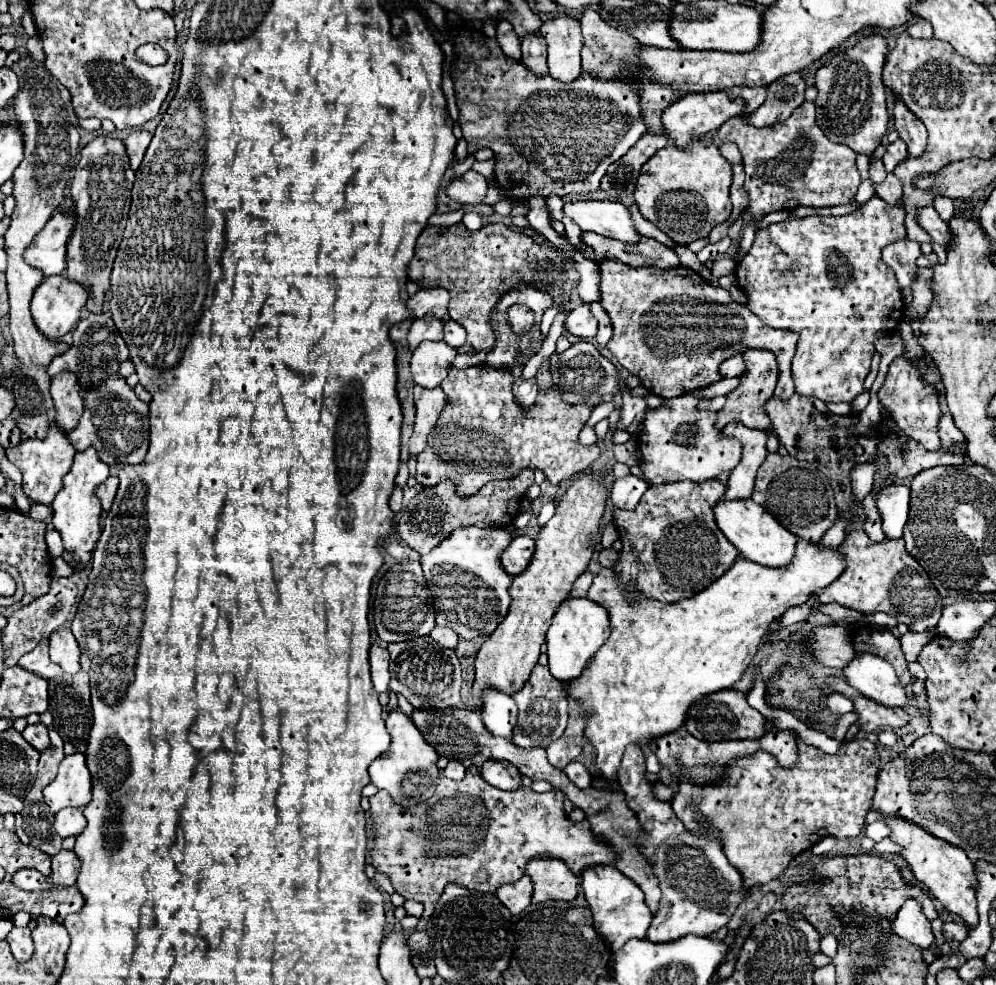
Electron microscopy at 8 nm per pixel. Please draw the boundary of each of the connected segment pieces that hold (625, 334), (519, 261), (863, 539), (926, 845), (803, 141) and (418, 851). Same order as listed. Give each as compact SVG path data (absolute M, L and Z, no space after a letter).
M602 259L600 263L600 303L604 311L610 315L614 335L608 341L610 353L618 359L618 363L628 369L632 375L638 375L642 385L662 397L672 399L676 395L684 395L696 389L704 389L716 381L720 381L718 365L736 353L744 353L746 349L768 349L778 359L778 383L774 395L780 399L788 399L792 395L792 375L790 363L798 345L798 335L794 331L772 329L762 323L746 305L736 303L730 293L722 287L712 287L704 281L696 271L688 267L676 269L658 269L658 267L626 267L616 259Z
M464 223L452 227L426 227L416 243L416 255L408 265L408 279L422 289L444 287L450 293L448 315L468 331L468 345L478 351L492 349L490 311L500 297L520 285L546 287L534 281L530 265L546 265L548 259L560 259L564 253L554 247L540 247L532 237L518 233L502 223L484 225L478 231L468 231Z
M856 529L846 535L840 549L846 559L846 571L820 593L820 603L838 603L864 615L884 611L916 633L936 627L942 615L942 597L932 587L928 573L904 551L902 539L874 543L862 529Z
M870 811L866 815L868 823L872 823L876 819L882 819L882 821L886 821L890 825L890 829L892 829L890 839L904 847L902 857L912 867L912 873L916 875L916 879L920 883L924 883L930 889L930 893L944 907L948 907L954 915L960 915L966 925L976 927L978 925L978 911L976 911L978 879L976 879L974 863L964 855L964 851L960 851L958 847L952 847L950 843L944 843L942 839L936 839L934 835L924 833L922 827L914 827L912 823L904 823L902 819L888 819L886 815L876 815L876 811Z
M806 101L800 107L794 109L794 113L776 125L770 127L752 127L746 119L740 117L732 117L728 119L720 129L718 129L718 137L722 143L734 143L740 153L742 153L742 165L744 165L744 173L746 173L746 191L750 197L750 207L748 213L754 221L760 221L764 215L772 213L772 211L780 211L782 205L788 199L796 199L806 207L832 207L832 205L846 205L854 199L856 189L860 185L860 173L856 169L856 153L844 145L832 143L826 135L822 135L820 127L816 125L816 113L814 113L814 103Z
M468 767L466 771L466 777L462 781L450 781L450 779L440 779L438 781L438 789L434 793L434 797L430 801L426 801L424 805L418 805L418 807L410 807L410 809L404 809L402 805L396 805L392 801L392 797L386 793L386 791L378 791L374 797L370 797L370 819L372 819L372 835L374 835L374 847L370 851L370 863L374 865L374 869L378 873L384 873L386 877L390 877L392 881L392 887L396 893L400 893L404 899L414 899L414 901L420 901L426 909L424 909L424 919L430 919L432 913L434 913L434 905L438 903L440 895L444 893L444 887L448 883L456 883L460 887L466 887L470 891L480 891L480 893L494 893L496 887L500 885L506 885L506 883L514 883L518 881L522 875L524 875L524 863L528 863L528 859L532 859L532 855L552 855L560 861L564 861L568 867L572 867L574 873L580 873L584 867L594 867L594 865L612 865L612 847L604 847L604 843L600 843L600 839L596 839L588 827L586 821L582 821L582 827L578 823L572 823L564 809L562 809L562 803L564 803L564 795L560 795L560 791L552 789L548 793L534 793L530 787L522 785L518 787L516 791L502 791L502 789L496 789L492 785L488 785L480 773L478 773L478 767Z

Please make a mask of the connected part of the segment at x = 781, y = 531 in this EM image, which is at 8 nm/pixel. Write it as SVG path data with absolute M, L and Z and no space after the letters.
M734 499L734 501L718 501L714 507L714 517L718 529L728 537L728 541L740 551L742 557L756 561L766 567L786 567L794 557L796 535L788 533L764 507L754 503L752 499Z

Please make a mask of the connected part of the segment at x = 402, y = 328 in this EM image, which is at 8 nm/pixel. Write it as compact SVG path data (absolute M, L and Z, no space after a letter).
M408 319L402 321L402 323L398 323L398 325L394 325L394 327L390 329L390 339L392 339L392 341L400 341L400 343L403 343L403 345L407 347L406 333L408 333L408 329L410 329L410 321L408 321Z

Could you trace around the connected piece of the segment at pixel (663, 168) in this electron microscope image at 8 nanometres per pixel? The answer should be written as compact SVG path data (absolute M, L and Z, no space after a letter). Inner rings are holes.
M694 141L686 149L676 149L672 145L656 151L640 169L636 181L636 205L642 217L654 223L660 231L672 237L678 245L702 239L710 227L724 223L730 203L730 183L732 165L720 155L718 147L708 141ZM710 223L710 225L704 225Z

